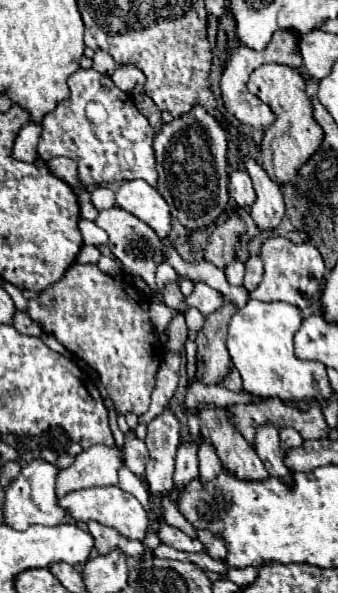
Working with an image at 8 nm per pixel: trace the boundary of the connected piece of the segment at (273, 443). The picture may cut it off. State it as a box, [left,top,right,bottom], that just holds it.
[255,425,293,481]

